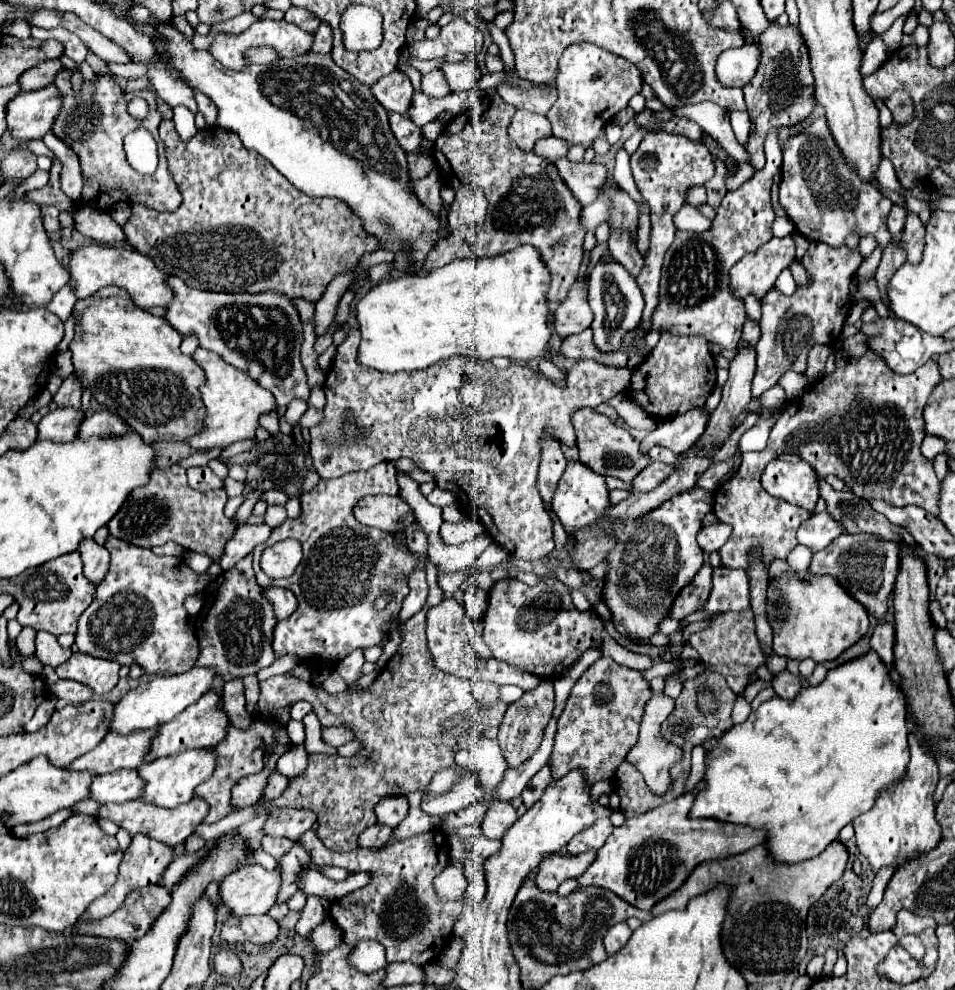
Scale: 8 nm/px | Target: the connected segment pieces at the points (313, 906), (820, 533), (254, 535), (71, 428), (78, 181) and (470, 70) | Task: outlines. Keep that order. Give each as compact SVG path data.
M308 896L306 906L302 910L302 916L300 916L298 924L296 924L298 936L302 936L304 940L310 940L310 934L314 932L314 928L318 924L322 924L324 916L326 916L326 904L324 904L324 900L318 898L318 896Z
M824 510L820 514L812 514L804 524L800 524L798 542L808 546L812 552L818 552L840 534L842 534L840 524L836 524L836 520L832 520L832 516L828 516L828 512Z
M242 524L236 528L232 540L226 542L226 548L224 548L224 554L220 558L220 566L222 570L228 570L232 568L232 564L240 562L244 556L248 556L254 546L262 544L268 540L272 528L266 526L266 524L260 524L260 526L254 526L254 524Z
M56 408L48 412L38 424L38 440L52 442L70 442L78 436L80 424L86 418L82 408Z
M48 132L44 138L44 144L62 160L62 172L60 172L60 186L62 192L72 200L72 202L80 202L82 198L82 188L84 188L84 178L82 178L82 170L80 170L80 162L76 152L72 150L72 146L68 146L66 142L62 142L58 136L54 136L52 132Z
M462 60L456 64L444 64L442 68L450 90L472 90L478 86L478 80L482 78L482 72L474 60Z

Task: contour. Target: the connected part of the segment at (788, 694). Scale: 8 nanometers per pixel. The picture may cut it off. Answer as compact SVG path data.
M782 670L772 678L772 686L782 698L794 698L800 690L800 678L790 670Z

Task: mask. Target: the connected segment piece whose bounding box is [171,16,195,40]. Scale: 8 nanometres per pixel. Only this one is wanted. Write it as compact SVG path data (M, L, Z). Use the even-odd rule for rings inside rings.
M175 16L172 18L173 25L182 32L188 40L191 40L195 34L195 29L187 22L184 16Z

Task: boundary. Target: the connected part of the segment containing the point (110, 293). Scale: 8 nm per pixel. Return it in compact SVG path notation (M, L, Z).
M108 286L96 292L94 298L78 300L76 312L76 336L70 342L74 370L82 376L84 388L90 388L94 398L108 410L118 412L148 444L158 442L186 442L188 438L204 430L206 408L200 396L200 386L206 380L204 370L192 356L182 354L182 336L164 318L158 318L144 308L138 308L124 288Z

